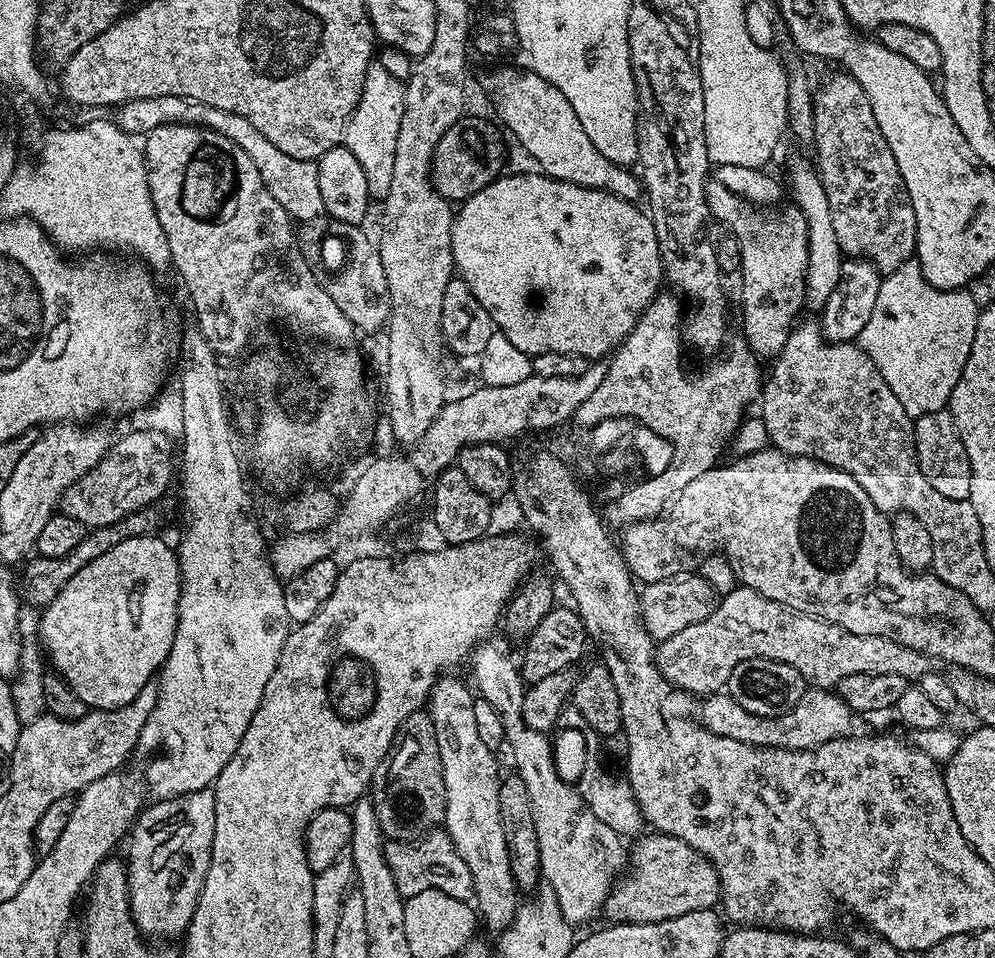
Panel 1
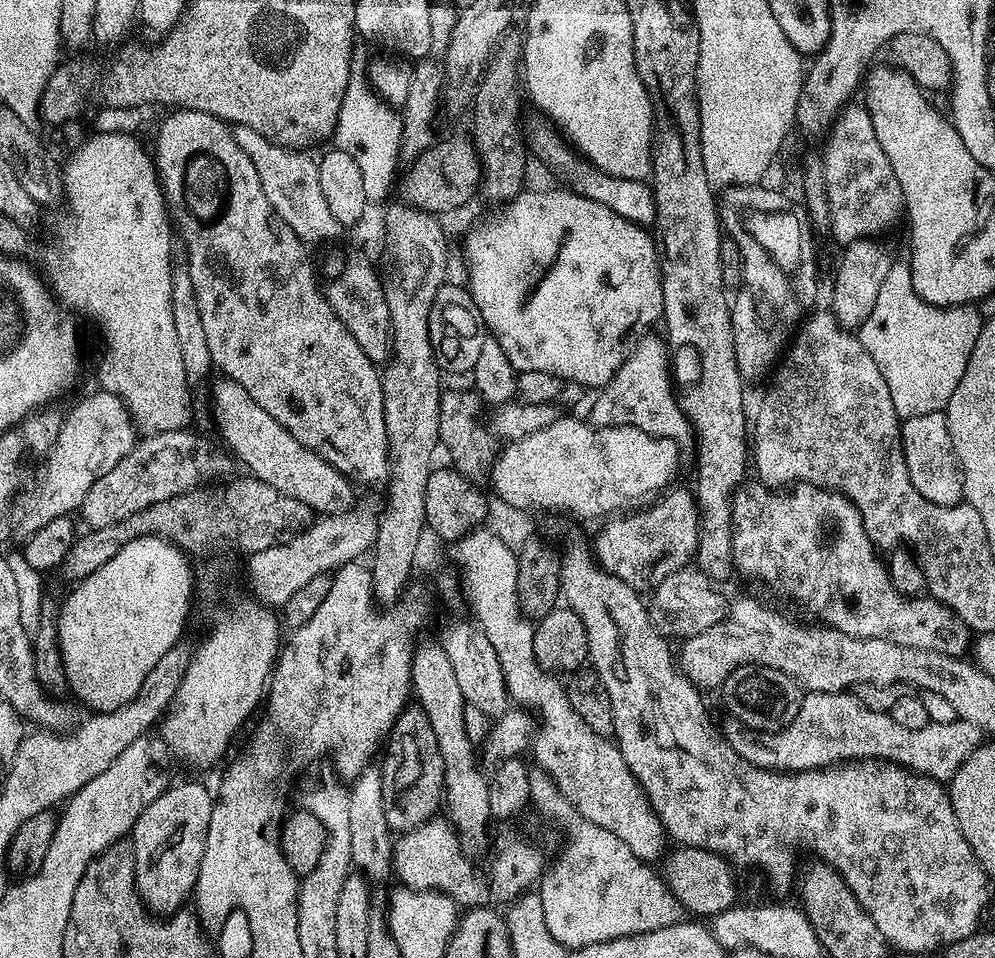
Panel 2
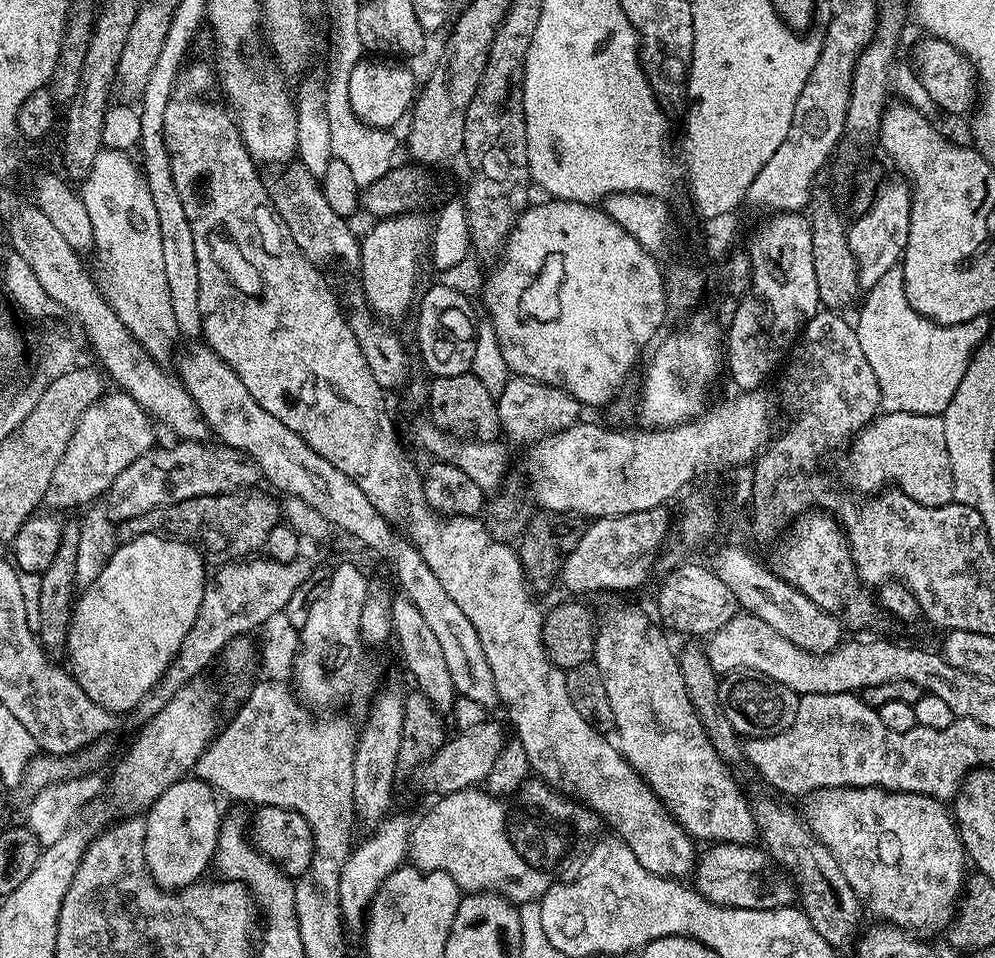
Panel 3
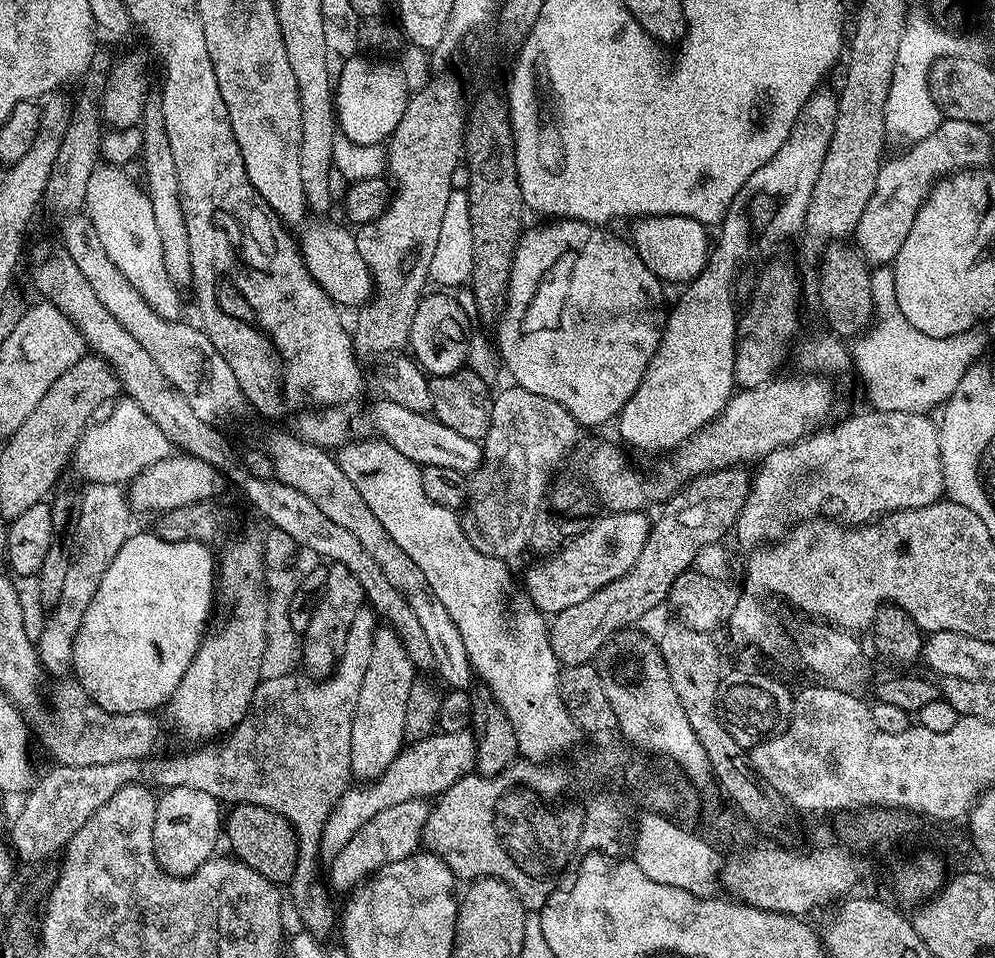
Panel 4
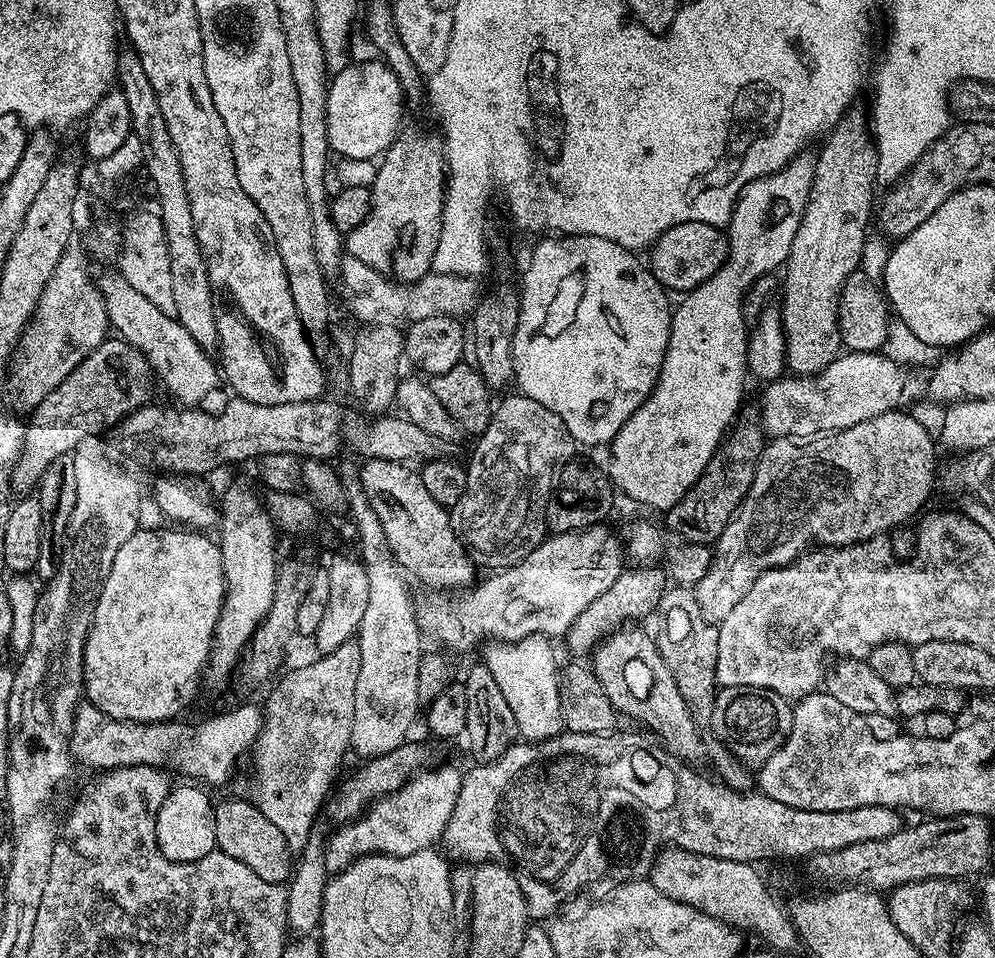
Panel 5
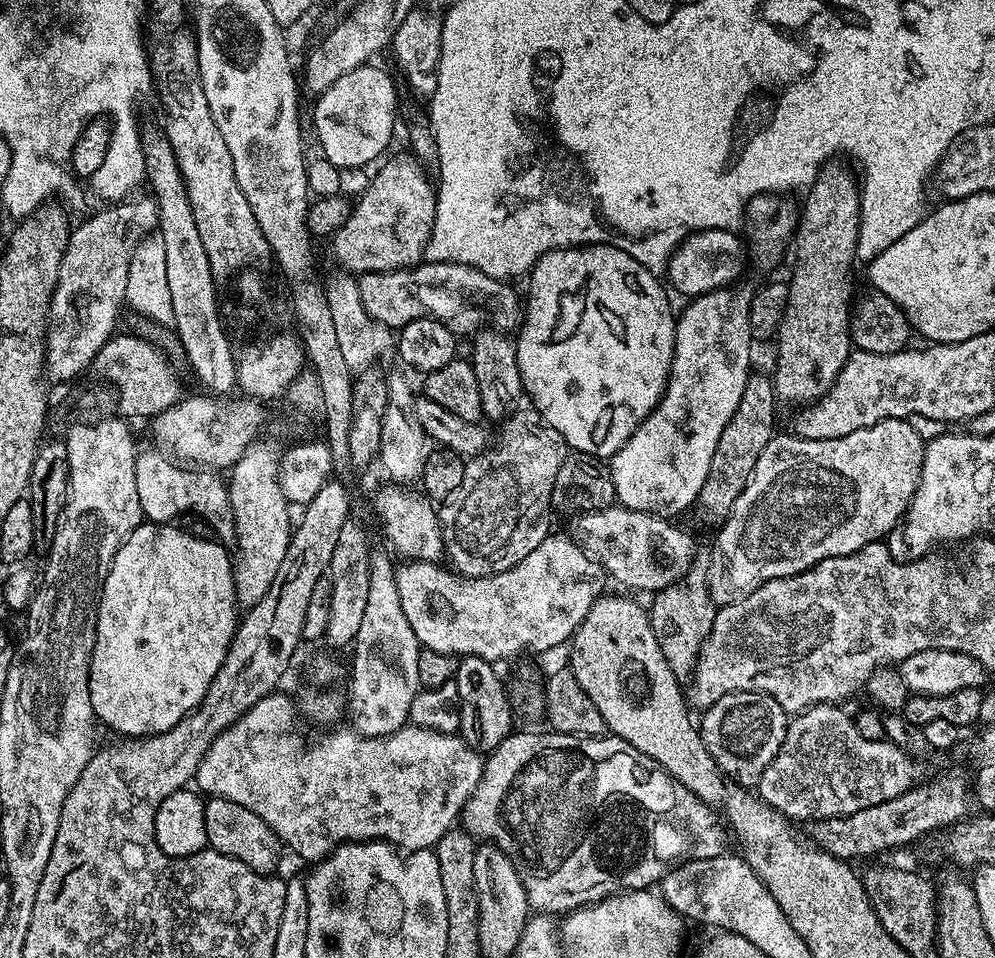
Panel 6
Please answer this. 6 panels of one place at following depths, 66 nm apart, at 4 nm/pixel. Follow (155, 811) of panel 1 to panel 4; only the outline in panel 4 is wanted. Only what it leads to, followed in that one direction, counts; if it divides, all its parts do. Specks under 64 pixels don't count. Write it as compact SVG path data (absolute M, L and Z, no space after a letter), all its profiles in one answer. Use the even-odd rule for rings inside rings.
M190 786L167 789L157 799L156 813L154 814L154 854L162 866L171 876L189 876L202 866L202 862L211 860L217 851L216 843L222 840L222 812L220 816L221 801L205 791L191 789Z

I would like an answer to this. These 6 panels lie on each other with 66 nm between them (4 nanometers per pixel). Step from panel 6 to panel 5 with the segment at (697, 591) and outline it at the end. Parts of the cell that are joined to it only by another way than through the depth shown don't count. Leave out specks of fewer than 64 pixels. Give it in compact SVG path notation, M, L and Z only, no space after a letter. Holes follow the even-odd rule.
M672 586L665 591L664 597L660 599L659 616L660 629L654 632L658 654L662 662L666 662L666 670L670 670L670 678L674 678L678 694L682 694L692 715L700 722L711 721L718 691L718 627L701 608L695 591L688 586Z

